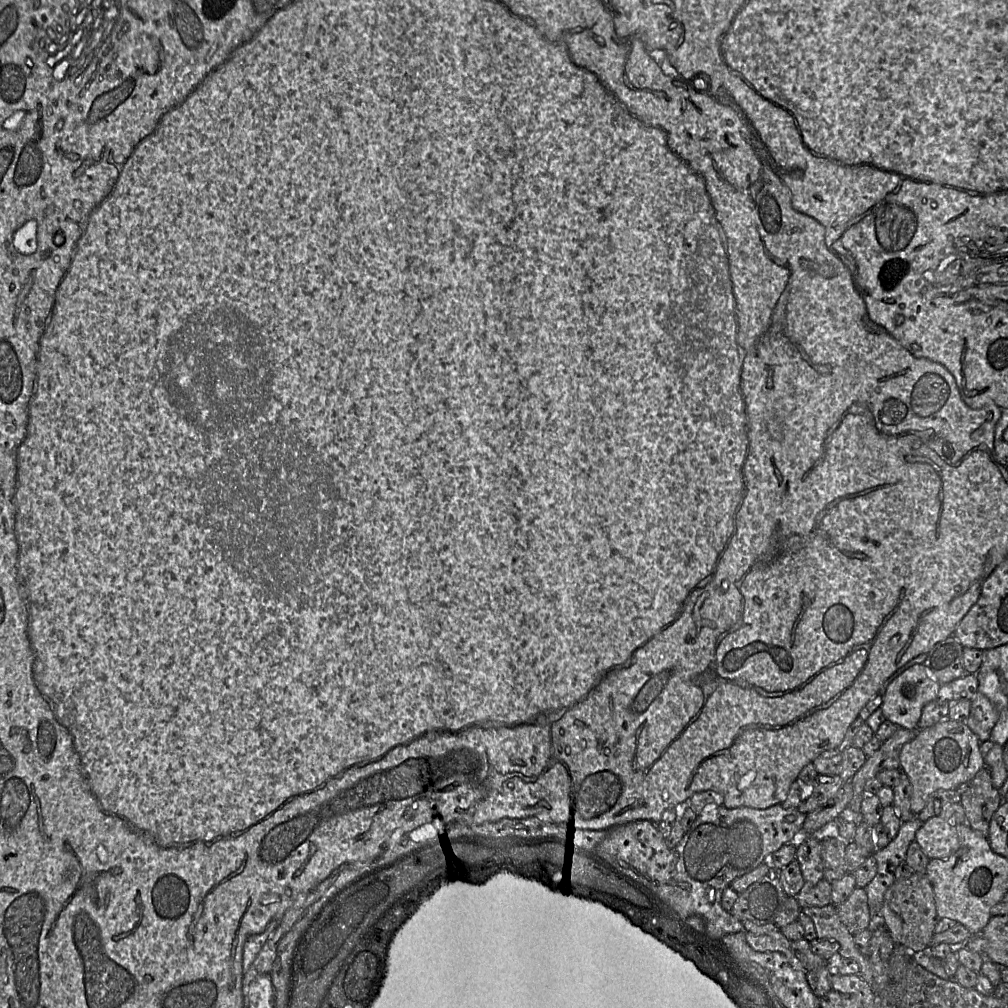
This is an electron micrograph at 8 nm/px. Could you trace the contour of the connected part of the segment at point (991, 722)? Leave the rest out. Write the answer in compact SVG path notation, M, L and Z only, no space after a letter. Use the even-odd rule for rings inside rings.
M977 691L971 700L971 711L966 725L977 735L980 742L990 739L999 714L993 703L981 692Z

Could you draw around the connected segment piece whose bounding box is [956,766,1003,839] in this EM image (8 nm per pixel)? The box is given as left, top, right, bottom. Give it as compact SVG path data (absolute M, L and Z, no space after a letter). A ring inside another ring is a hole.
M984 766L972 780L956 789L970 827L988 839L993 814L1003 802L994 786L989 769Z

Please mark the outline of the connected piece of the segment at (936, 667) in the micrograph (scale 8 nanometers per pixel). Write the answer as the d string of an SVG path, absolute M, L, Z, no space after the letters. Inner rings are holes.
M949 636L927 653L923 664L941 685L948 685L966 674L963 666L963 648L955 636Z

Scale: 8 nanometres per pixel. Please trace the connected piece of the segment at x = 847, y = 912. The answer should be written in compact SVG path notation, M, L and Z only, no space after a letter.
M855 887L845 902L836 906L837 913L848 931L854 935L870 925L870 909L865 887Z

